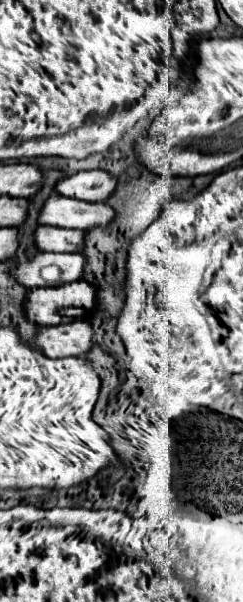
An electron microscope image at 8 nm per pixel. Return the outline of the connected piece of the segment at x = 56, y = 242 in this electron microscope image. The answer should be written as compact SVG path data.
M40 225L36 231L36 245L40 251L76 253L86 247L86 231Z

